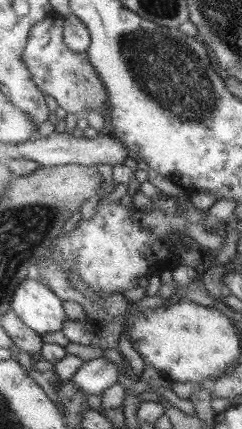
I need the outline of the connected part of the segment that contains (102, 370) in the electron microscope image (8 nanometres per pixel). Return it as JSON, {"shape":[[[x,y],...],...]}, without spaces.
{"shape":[[[102,356],[83,361],[70,380],[86,394],[101,394],[117,382],[118,373],[119,368]]]}

